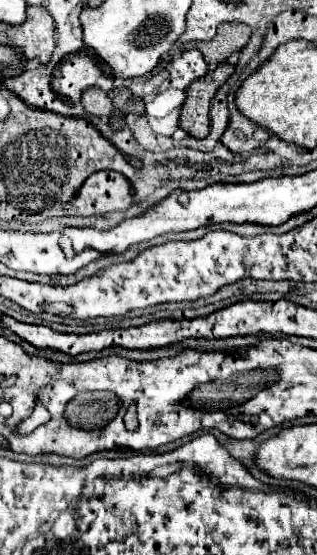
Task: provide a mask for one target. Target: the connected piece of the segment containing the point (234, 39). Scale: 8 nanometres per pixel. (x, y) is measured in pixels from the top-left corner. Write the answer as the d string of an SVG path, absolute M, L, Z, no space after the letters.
M222 23L212 41L188 43L188 49L198 49L208 65L224 63L232 53L242 51L250 39L250 27L244 23Z

